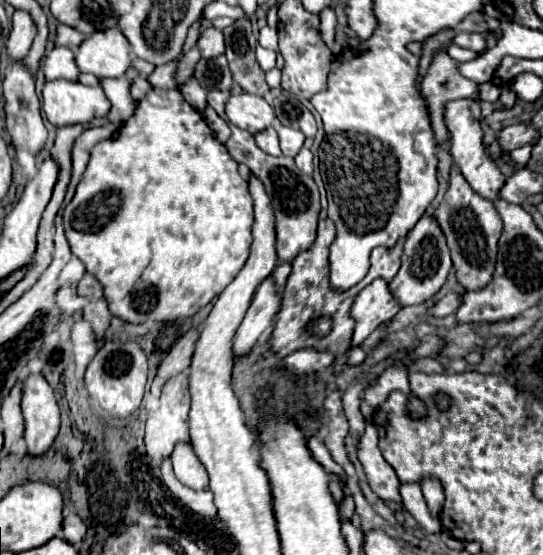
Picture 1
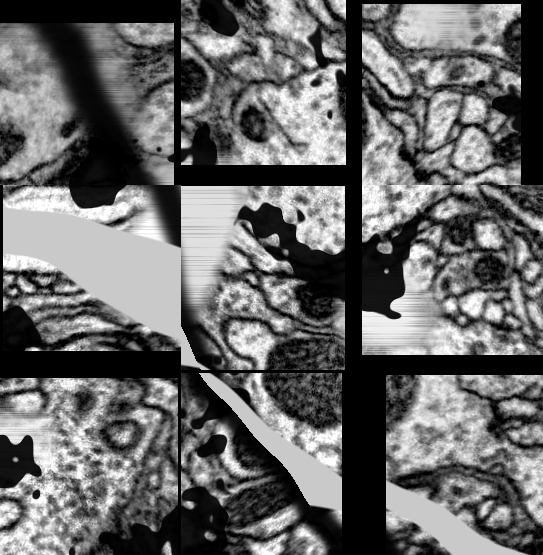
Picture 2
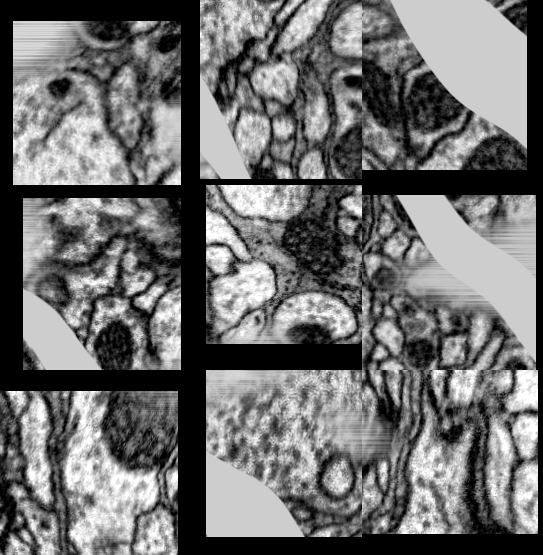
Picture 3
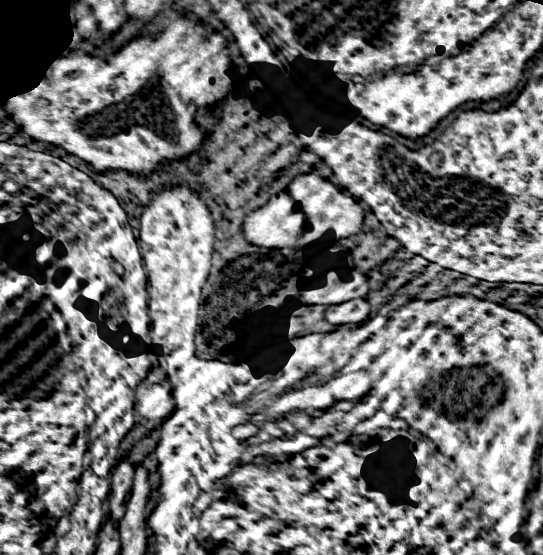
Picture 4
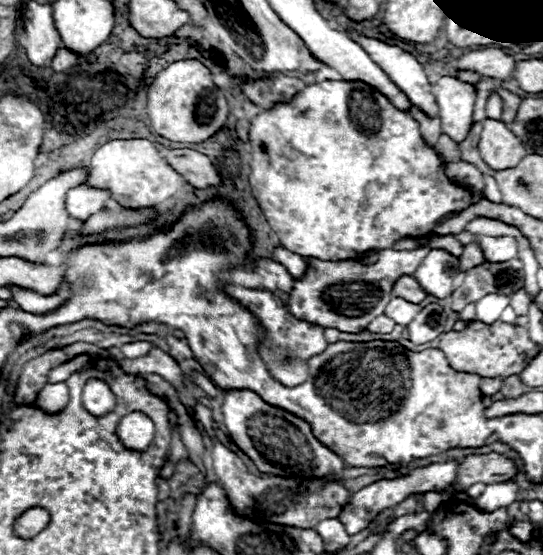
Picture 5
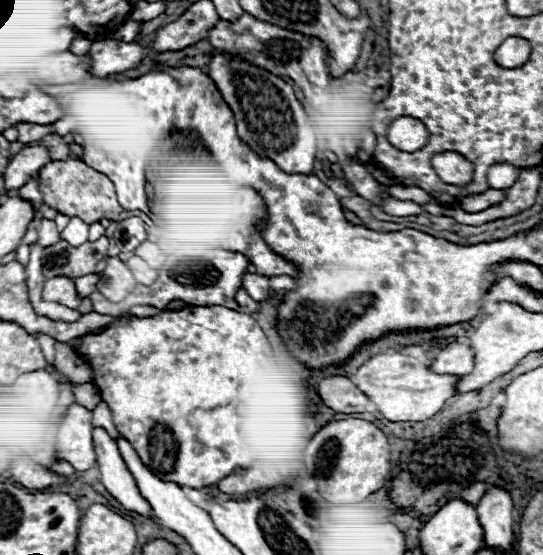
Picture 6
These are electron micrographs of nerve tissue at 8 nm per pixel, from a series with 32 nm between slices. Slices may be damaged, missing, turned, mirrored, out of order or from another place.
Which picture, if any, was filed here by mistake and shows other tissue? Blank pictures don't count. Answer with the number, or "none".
4

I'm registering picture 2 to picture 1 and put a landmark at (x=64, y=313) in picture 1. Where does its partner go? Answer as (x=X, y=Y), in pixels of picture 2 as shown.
(x=256, y=33)

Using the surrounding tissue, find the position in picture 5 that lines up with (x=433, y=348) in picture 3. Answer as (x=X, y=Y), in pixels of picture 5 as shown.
(x=502, y=265)

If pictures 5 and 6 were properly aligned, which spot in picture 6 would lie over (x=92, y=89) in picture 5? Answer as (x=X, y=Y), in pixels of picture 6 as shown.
(x=444, y=470)

